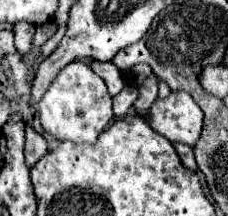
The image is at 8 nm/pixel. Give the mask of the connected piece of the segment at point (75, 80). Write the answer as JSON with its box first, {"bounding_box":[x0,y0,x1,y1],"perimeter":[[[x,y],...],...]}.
{"bounding_box":[37,61,113,143],"perimeter":[[[75,61],[63,67],[37,107],[43,129],[61,141],[73,143],[95,143],[99,133],[113,119],[111,95],[105,87],[105,81],[95,75],[85,61]]]}

